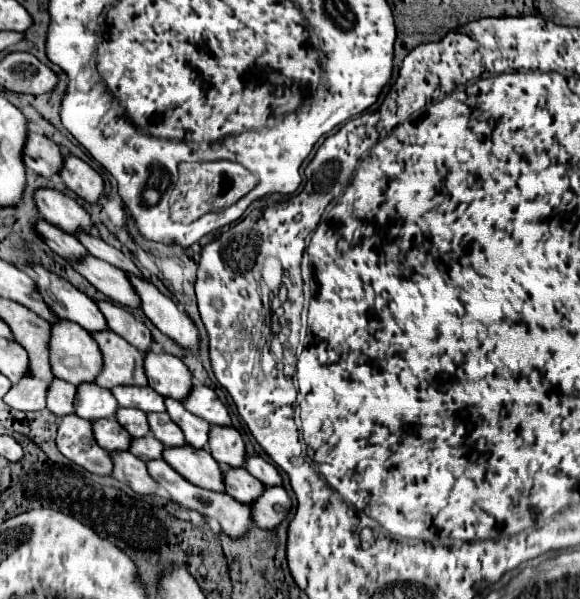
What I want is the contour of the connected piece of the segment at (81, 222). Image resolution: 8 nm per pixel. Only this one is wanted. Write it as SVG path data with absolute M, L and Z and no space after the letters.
M48 187L38 189L34 193L34 203L46 221L52 221L52 225L64 229L66 233L78 233L80 229L96 233L90 215L62 191Z

